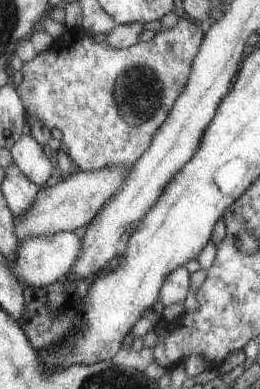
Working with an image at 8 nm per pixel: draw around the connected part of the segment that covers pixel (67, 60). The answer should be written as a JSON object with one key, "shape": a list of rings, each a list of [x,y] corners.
{"shape":[[[180,18],[172,28],[160,30],[150,41],[138,41],[127,48],[110,47],[106,40],[94,40],[86,30],[66,27],[66,33],[45,51],[21,68],[22,82],[17,87],[24,104],[27,122],[36,117],[47,129],[59,129],[63,135],[63,153],[70,156],[75,169],[90,171],[108,166],[132,167],[149,148],[158,128],[166,121],[178,96],[186,87],[192,62],[205,34],[200,25]]]}

